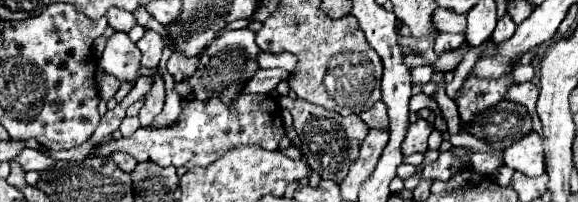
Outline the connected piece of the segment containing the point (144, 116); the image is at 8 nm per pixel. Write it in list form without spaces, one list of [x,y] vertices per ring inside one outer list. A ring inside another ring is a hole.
[[[151,76],[153,78],[153,86],[151,90],[143,96],[143,108],[139,112],[139,120],[141,126],[149,126],[151,120],[163,110],[163,102],[165,102],[165,86],[163,86],[163,78],[161,76]]]

